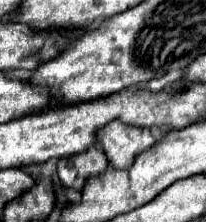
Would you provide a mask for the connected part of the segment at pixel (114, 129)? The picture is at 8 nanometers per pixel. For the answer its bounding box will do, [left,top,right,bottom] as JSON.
[99,123,157,169]

